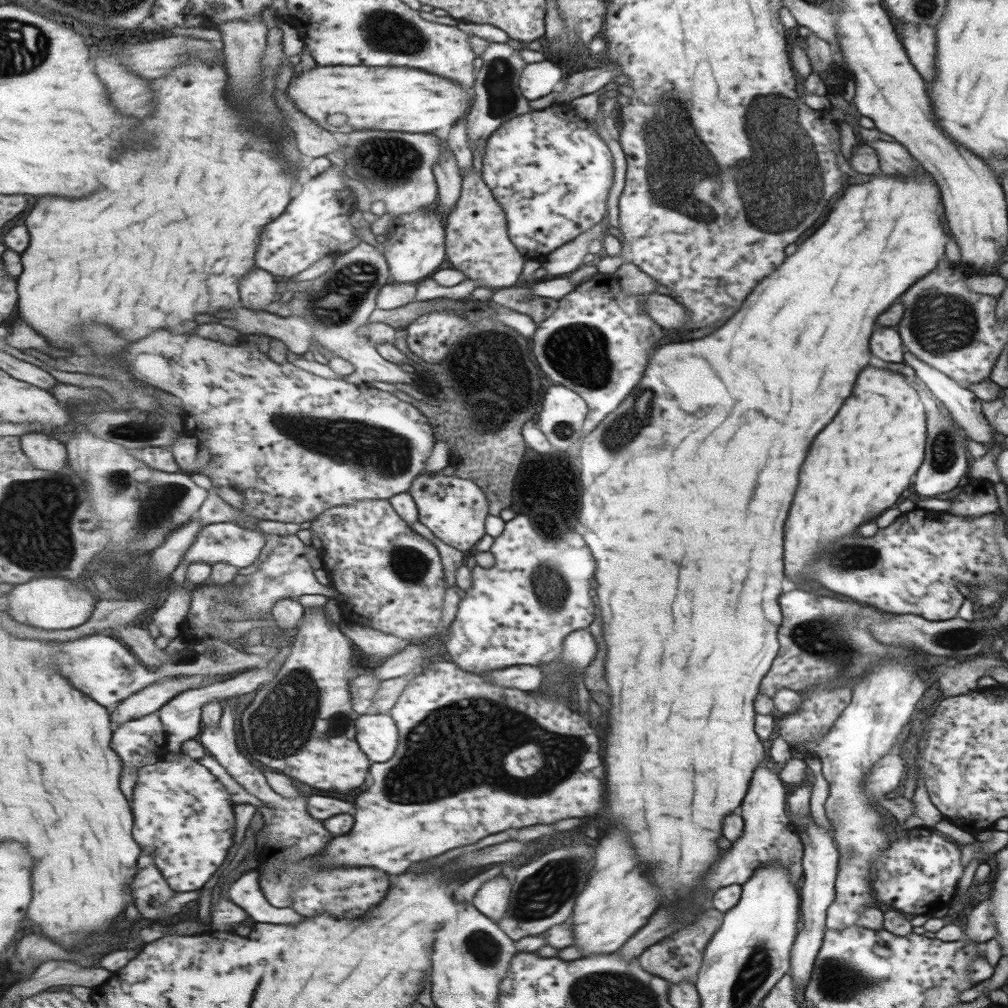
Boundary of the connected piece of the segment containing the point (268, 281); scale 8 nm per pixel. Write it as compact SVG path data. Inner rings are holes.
M256 267L244 275L240 295L242 306L249 310L265 310L280 295L275 275Z

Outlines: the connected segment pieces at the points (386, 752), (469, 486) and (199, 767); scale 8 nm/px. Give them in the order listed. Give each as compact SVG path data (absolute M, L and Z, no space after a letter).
M372 710L360 715L359 744L367 750L367 756L373 762L389 762L397 753L400 730L396 720L389 712L381 713Z
M423 474L414 480L410 493L417 503L420 522L445 544L467 552L487 535L486 523L490 516L490 502L485 491L473 480L441 474Z
M183 758L179 762L159 762L141 768L139 782L133 792L132 809L135 818L135 840L155 856L157 868L163 872L169 886L177 892L201 890L225 864L237 836L233 794L211 774L203 764Z

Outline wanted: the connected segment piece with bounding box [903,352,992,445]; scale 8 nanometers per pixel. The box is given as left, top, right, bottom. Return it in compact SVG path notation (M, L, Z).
M907 352L903 358L907 366L911 366L917 378L935 394L937 400L951 411L951 418L959 428L967 431L973 442L989 445L992 443L990 427L981 413L981 400L977 399L969 389L959 386L954 380L935 370L932 366L917 360Z

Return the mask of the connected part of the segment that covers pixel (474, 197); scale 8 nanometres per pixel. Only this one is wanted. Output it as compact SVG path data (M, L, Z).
M465 172L462 195L446 218L446 231L446 251L453 268L462 270L469 279L480 280L483 286L493 290L515 287L519 282L525 258L511 240L507 213L482 178L482 172Z

